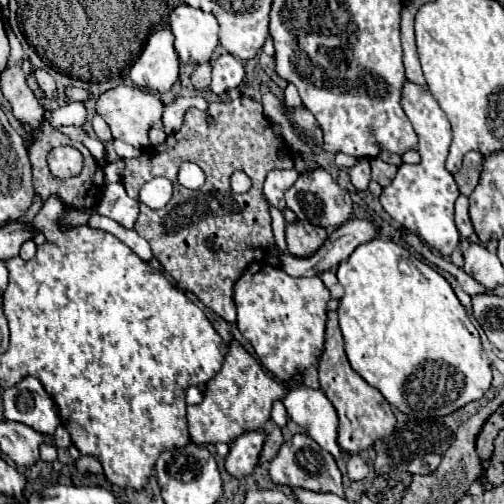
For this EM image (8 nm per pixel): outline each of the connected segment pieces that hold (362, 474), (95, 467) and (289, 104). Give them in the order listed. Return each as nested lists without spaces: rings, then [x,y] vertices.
[[[352,456],[348,460],[348,478],[350,480],[362,480],[362,478],[366,478],[366,474],[368,474],[368,464],[364,462],[364,458]]]
[[[80,456],[80,460],[75,463],[76,468],[80,470],[82,474],[102,474],[103,468],[100,466],[100,462],[98,462],[98,458],[94,458],[94,456]]]
[[[288,84],[288,88],[284,90],[284,102],[286,102],[286,108],[288,110],[294,110],[294,108],[302,108],[302,100],[296,92],[296,88],[292,84]]]

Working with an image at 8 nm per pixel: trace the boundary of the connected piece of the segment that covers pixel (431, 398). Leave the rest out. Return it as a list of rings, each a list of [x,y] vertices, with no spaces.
[[[376,238],[358,246],[348,260],[340,262],[336,276],[344,286],[338,318],[350,366],[370,386],[380,390],[394,408],[406,416],[438,418],[456,412],[488,392],[492,370],[490,362],[482,356],[480,334],[450,284],[436,270],[412,258],[406,248],[392,240]]]

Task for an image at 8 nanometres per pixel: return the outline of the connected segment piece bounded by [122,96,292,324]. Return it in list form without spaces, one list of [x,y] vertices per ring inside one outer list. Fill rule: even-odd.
[[[238,96],[232,100],[220,100],[220,102],[210,104],[208,110],[198,110],[198,108],[186,110],[184,124],[174,134],[174,148],[164,142],[160,146],[144,148],[138,158],[124,160],[126,168],[124,168],[122,184],[126,188],[126,194],[130,198],[138,198],[140,186],[154,176],[176,178],[182,162],[196,162],[204,170],[206,182],[198,190],[188,190],[182,186],[176,186],[172,200],[160,210],[152,210],[148,206],[140,204],[140,216],[134,224],[134,230],[150,244],[154,258],[178,282],[180,288],[194,292],[208,308],[212,308],[226,322],[234,324],[234,320],[236,320],[236,308],[234,308],[234,300],[232,300],[234,282],[240,278],[240,274],[246,270],[246,266],[252,260],[256,260],[256,254],[252,254],[252,250],[248,250],[248,246],[268,246],[268,242],[274,242],[268,204],[262,196],[264,178],[274,168],[290,168],[292,166],[292,154],[290,154],[290,148],[286,144],[282,144],[272,134],[272,126],[264,118],[260,102],[256,102],[248,96]],[[208,118],[212,118],[214,124],[208,124]],[[234,170],[244,170],[250,176],[252,188],[246,194],[232,192],[230,174]]]

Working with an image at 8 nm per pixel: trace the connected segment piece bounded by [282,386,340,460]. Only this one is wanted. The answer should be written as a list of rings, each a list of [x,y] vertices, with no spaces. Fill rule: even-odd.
[[[292,388],[282,398],[288,416],[302,426],[312,440],[316,440],[324,450],[328,450],[336,460],[340,458],[340,448],[336,444],[338,418],[334,416],[334,406],[324,396],[322,390],[314,388]]]

